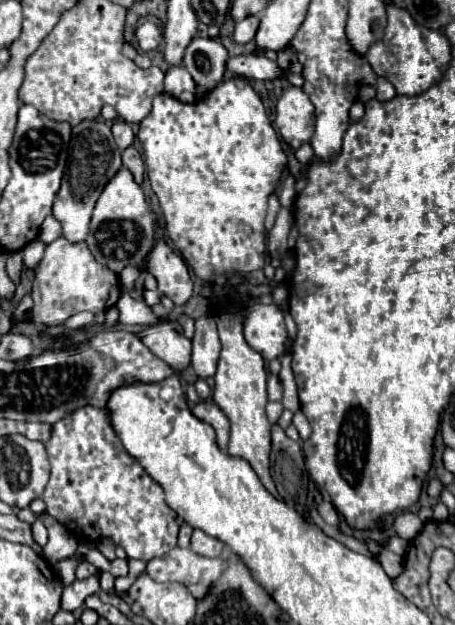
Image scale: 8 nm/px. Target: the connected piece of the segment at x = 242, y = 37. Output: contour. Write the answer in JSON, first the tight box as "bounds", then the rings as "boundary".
{"bounds":[233,16,259,44],"boundary":[[[247,16],[245,20],[237,22],[235,24],[235,34],[233,34],[235,42],[239,42],[239,44],[251,42],[255,38],[257,28],[259,28],[259,16]]]}

